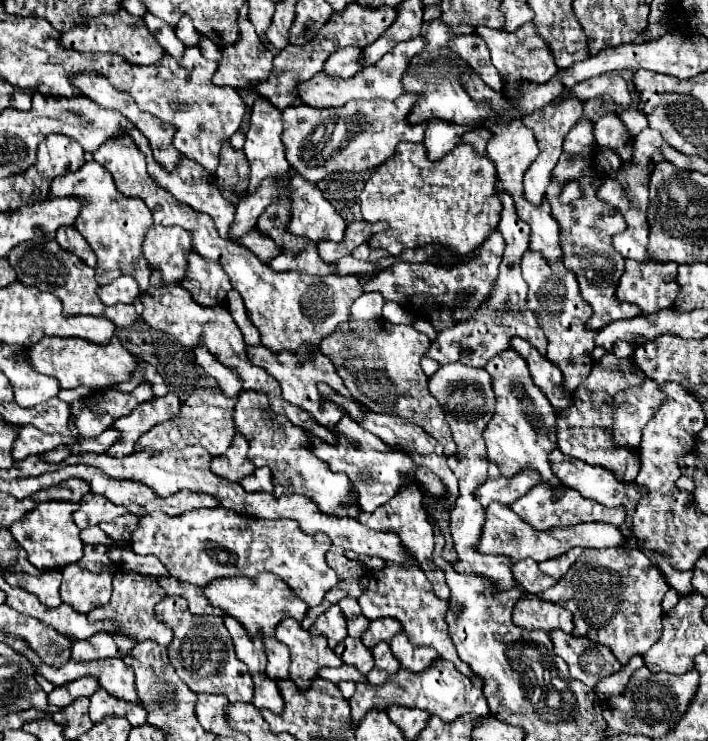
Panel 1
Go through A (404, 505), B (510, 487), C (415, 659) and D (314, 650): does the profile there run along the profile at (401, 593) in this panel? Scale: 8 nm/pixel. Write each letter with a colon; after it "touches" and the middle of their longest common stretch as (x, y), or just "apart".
A: touches (431, 584)
B: apart
C: touches (420, 645)
D: apart

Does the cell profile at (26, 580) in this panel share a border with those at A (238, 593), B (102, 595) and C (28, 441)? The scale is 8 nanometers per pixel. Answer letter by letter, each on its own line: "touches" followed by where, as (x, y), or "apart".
A: apart
B: touches (60, 585)
C: apart

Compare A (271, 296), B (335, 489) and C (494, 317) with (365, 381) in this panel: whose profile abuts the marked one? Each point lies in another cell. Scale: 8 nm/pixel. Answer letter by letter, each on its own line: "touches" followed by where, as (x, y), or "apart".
A: touches (332, 333)
B: apart
C: touches (428, 349)

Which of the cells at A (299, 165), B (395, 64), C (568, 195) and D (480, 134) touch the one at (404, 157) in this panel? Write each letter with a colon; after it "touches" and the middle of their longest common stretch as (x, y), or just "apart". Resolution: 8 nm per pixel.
A: touches (394, 151)
B: apart
C: apart
D: touches (473, 148)

